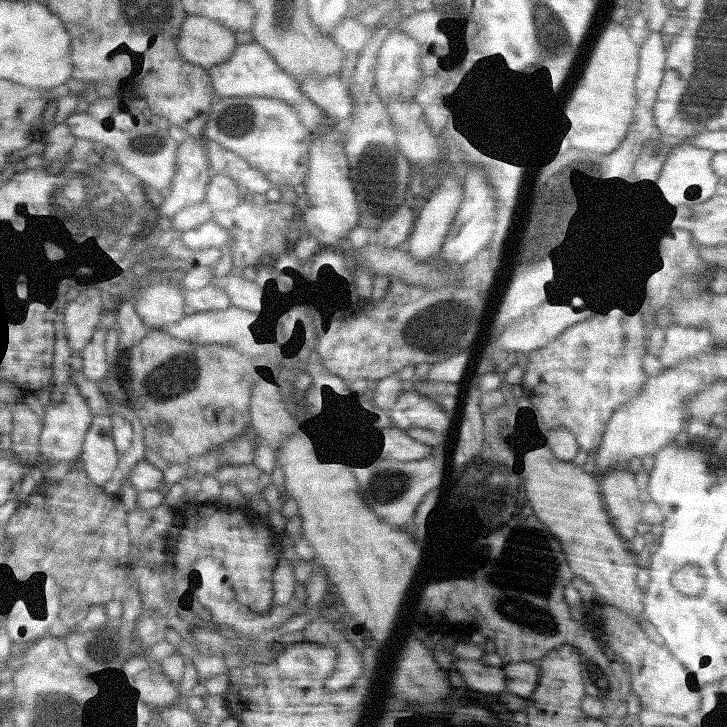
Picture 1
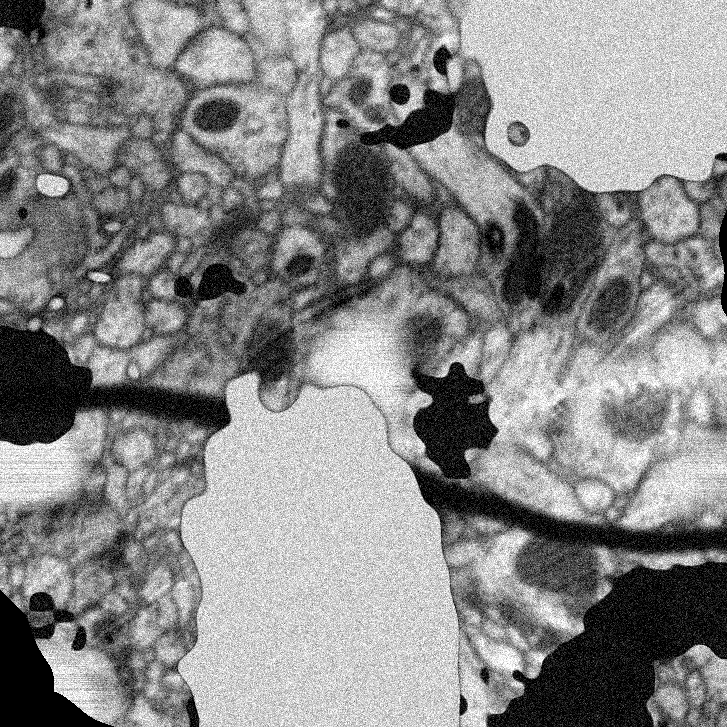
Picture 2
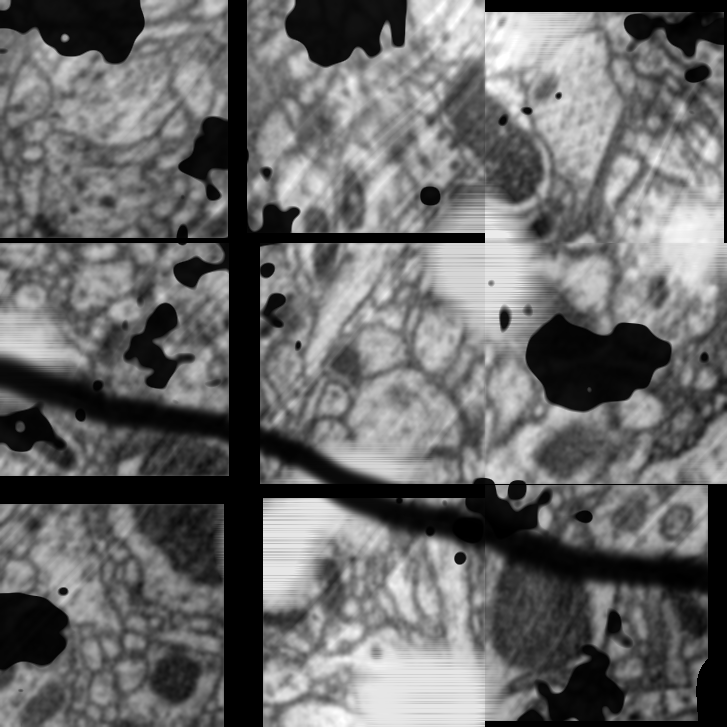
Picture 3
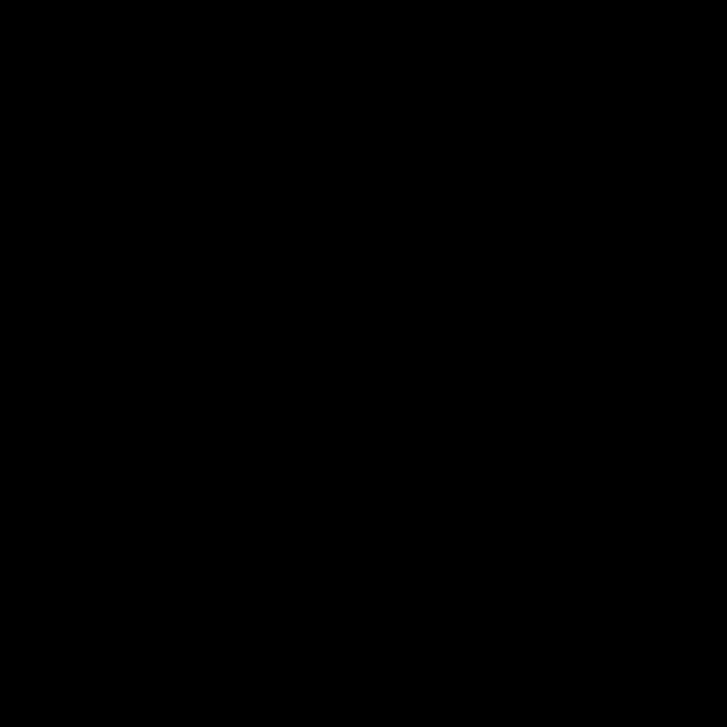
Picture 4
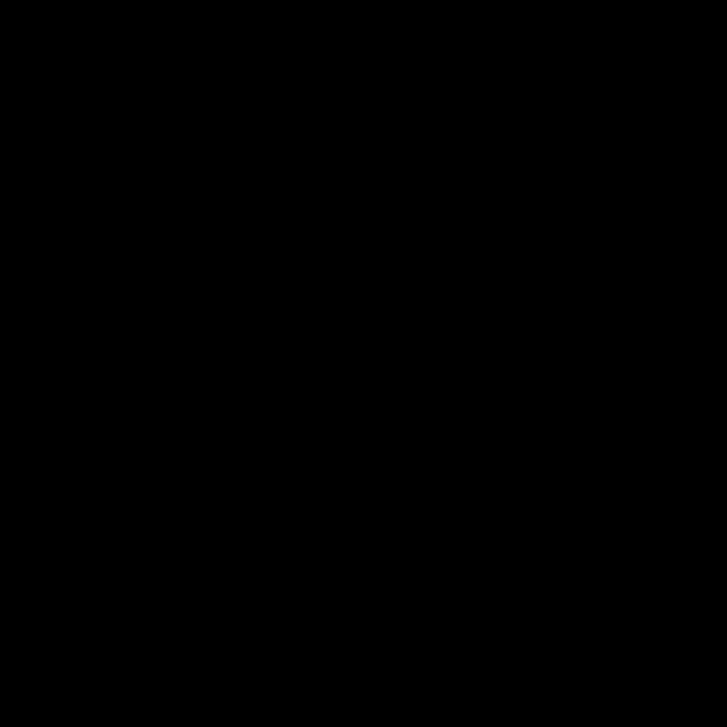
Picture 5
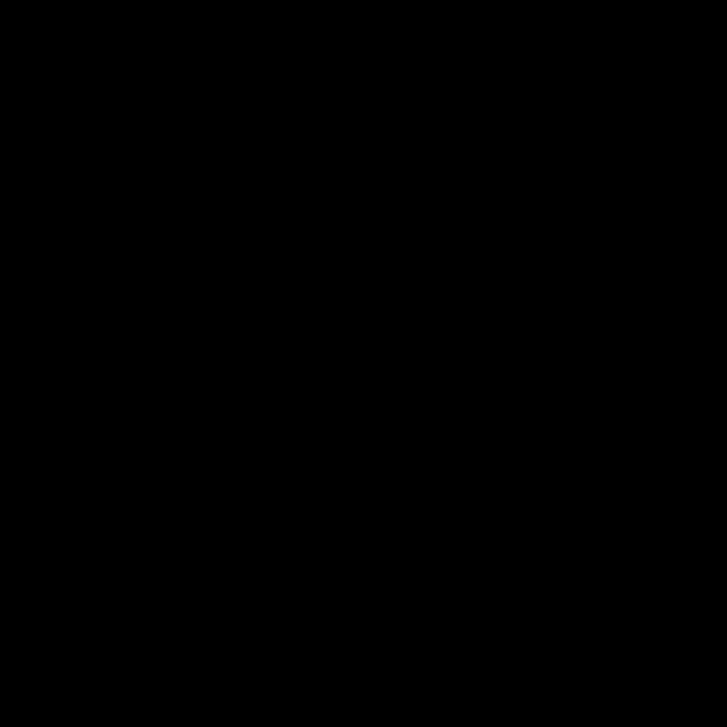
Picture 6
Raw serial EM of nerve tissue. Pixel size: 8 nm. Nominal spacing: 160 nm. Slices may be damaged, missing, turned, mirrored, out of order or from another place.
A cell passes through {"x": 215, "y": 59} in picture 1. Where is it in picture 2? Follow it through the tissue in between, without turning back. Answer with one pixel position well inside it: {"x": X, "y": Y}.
{"x": 167, "y": 28}

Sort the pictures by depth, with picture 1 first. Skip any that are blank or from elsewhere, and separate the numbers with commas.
1, 2, 3

